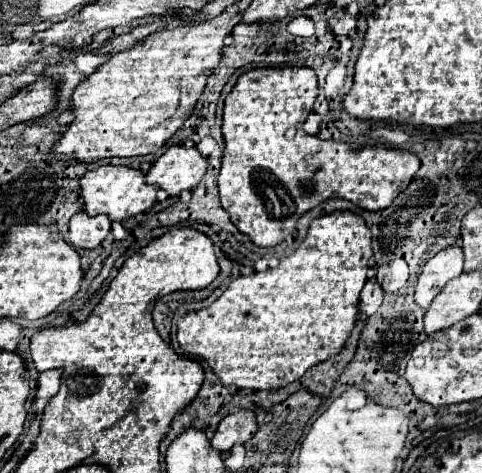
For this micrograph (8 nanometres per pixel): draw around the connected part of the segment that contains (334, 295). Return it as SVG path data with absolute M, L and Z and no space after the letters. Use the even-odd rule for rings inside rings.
M336 210L312 220L302 244L274 270L238 276L208 308L186 312L178 320L178 342L186 354L200 356L224 386L248 390L280 390L298 380L308 368L336 356L348 340L356 320L360 290L366 284L372 256L372 234L362 216Z

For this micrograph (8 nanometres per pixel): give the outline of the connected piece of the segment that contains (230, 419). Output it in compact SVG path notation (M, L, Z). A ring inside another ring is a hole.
M236 410L228 414L217 427L211 446L224 453L234 444L246 444L256 432L256 414L252 410Z

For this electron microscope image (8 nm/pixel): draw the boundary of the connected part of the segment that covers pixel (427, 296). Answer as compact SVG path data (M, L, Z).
M456 242L450 248L444 248L438 252L434 258L430 258L422 274L418 276L416 290L414 290L414 300L420 308L428 308L432 298L440 294L440 290L456 276L460 276L464 270L464 252L459 242Z

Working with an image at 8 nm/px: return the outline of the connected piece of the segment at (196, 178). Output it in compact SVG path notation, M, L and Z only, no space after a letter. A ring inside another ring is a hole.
M170 146L150 166L146 182L160 186L168 196L178 196L182 190L194 190L206 174L206 168L206 158L196 148Z

